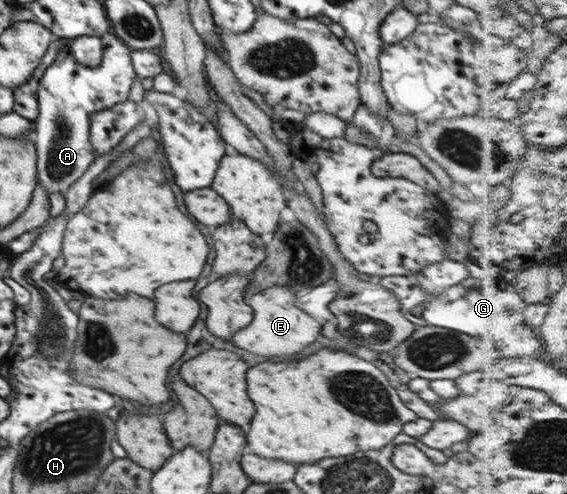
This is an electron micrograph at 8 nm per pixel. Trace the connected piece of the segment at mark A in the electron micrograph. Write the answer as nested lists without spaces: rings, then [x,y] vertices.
[[[107,31],[100,37],[103,43],[103,60],[99,65],[96,67],[81,65],[71,56],[67,47],[61,47],[55,57],[55,62],[45,69],[38,84],[38,116],[33,121],[35,130],[33,141],[37,152],[38,181],[43,185],[43,189],[49,191],[49,194],[65,192],[91,166],[96,159],[95,149],[91,145],[91,131],[89,131],[92,116],[100,110],[109,110],[115,104],[127,101],[131,84],[136,77],[132,65],[133,50],[112,31]]]

